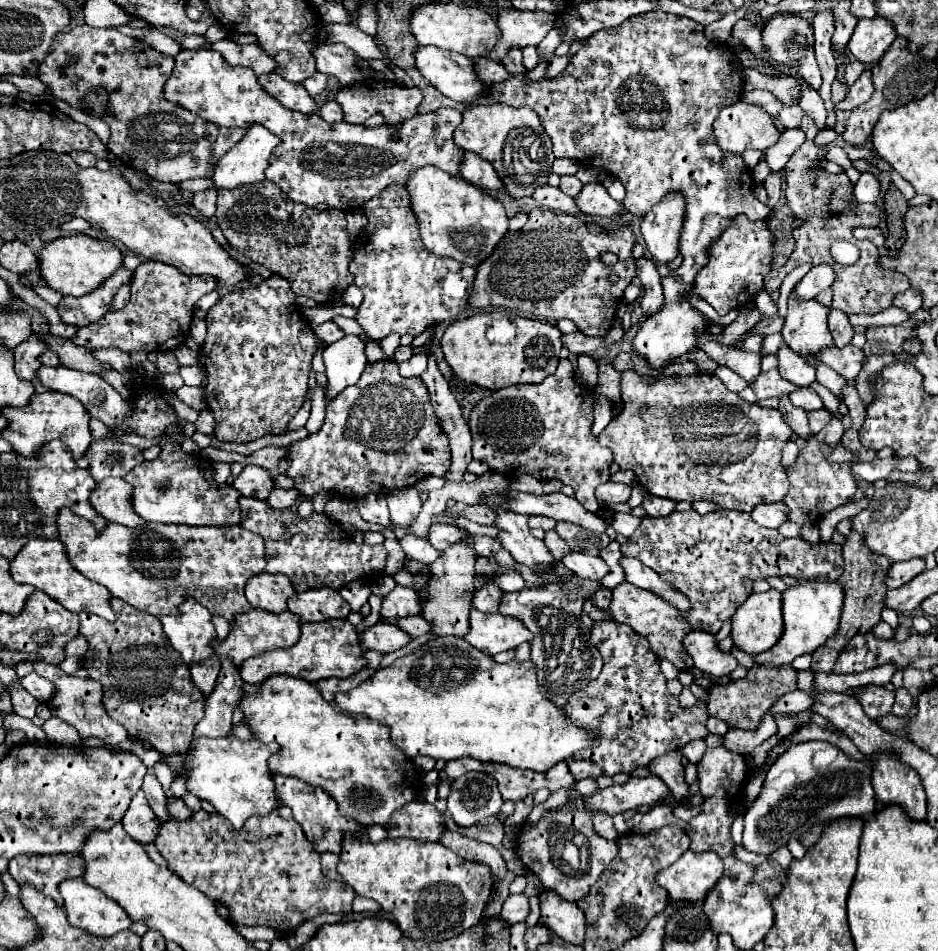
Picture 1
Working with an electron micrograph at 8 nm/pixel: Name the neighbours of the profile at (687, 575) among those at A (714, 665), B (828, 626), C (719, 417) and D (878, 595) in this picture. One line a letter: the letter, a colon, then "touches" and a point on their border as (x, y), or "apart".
A: touches (703, 631)
B: touches (819, 580)
C: touches (734, 509)
D: touches (843, 561)

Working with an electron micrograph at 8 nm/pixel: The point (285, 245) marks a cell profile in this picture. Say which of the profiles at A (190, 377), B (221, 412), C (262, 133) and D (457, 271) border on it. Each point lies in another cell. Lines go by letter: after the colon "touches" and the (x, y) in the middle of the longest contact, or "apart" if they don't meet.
A: apart
B: touches (287, 281)
C: touches (241, 185)
D: touches (351, 260)

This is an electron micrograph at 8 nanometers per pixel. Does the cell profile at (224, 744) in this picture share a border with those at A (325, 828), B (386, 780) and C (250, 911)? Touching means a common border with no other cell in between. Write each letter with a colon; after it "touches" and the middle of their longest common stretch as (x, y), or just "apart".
A: touches (274, 788)
B: touches (271, 754)
C: touches (246, 821)

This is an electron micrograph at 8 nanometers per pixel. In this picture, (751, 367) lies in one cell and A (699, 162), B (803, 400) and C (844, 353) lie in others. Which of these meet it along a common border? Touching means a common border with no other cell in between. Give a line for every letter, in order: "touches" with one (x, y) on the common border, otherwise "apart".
A: touches (697, 336)
B: apart
C: apart

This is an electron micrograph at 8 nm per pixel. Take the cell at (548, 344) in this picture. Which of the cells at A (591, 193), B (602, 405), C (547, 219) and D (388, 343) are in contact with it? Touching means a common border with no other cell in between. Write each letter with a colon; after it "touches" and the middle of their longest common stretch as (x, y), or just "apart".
A: apart
B: apart
C: touches (510, 311)
D: apart

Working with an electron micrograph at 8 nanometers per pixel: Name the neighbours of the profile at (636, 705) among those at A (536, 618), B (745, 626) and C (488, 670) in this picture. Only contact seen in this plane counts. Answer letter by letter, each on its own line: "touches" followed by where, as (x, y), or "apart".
A: touches (599, 672)
B: apart
C: touches (580, 727)

